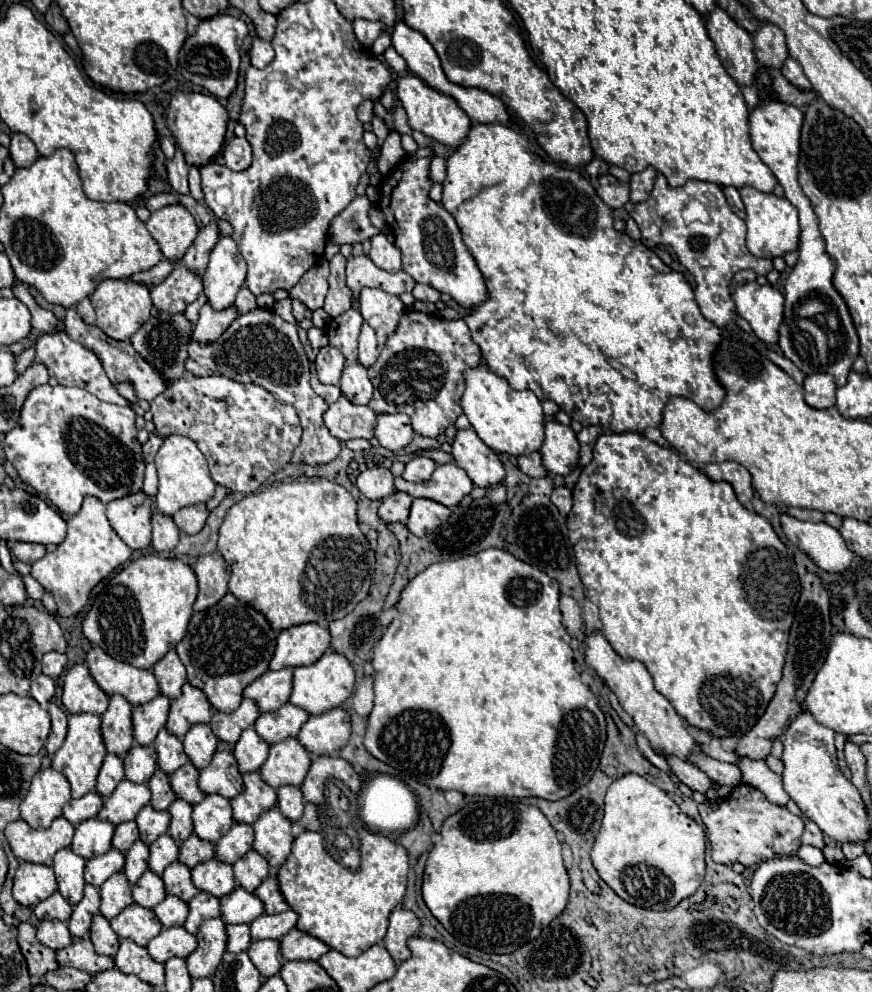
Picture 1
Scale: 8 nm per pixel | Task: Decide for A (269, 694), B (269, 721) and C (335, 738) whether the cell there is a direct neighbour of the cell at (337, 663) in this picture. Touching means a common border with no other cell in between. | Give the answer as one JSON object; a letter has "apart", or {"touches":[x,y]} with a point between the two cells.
{"A":{"touches":[292,685]},"B":{"touches":[300,707]},"C":{"touches":[326,711]}}

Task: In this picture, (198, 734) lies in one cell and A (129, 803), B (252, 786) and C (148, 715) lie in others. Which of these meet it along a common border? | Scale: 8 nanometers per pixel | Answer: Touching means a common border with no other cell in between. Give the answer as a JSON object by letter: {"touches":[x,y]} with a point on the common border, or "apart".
{"A":"apart","B":"apart","C":"apart"}

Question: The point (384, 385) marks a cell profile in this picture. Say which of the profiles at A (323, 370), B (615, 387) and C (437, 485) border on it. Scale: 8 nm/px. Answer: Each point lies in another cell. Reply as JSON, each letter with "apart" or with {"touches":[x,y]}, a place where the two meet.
{"A":"apart","B":{"touches":[469,333]},"C":"apart"}

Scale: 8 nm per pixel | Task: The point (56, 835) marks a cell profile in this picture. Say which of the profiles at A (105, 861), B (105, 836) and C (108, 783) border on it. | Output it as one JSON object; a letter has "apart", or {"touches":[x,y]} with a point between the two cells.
{"A":"apart","B":{"touches":[73,835]},"C":"apart"}

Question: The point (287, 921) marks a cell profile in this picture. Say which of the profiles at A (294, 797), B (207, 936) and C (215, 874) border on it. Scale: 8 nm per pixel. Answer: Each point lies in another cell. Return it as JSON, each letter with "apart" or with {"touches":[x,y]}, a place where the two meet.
{"A":"apart","B":"apart","C":"apart"}

